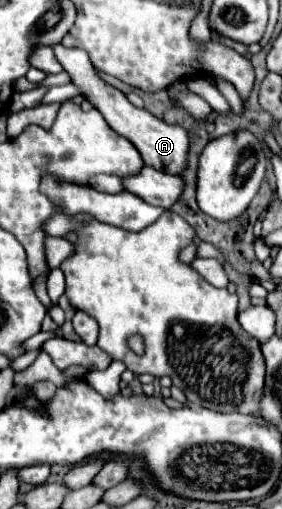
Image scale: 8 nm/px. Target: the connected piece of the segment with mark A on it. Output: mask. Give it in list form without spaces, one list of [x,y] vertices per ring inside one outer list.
[[[53,44],[53,52],[55,52],[55,58],[61,62],[63,70],[69,74],[71,84],[75,84],[81,90],[83,98],[87,102],[91,102],[91,106],[101,112],[105,122],[117,134],[125,136],[139,150],[145,166],[151,166],[161,172],[169,172],[169,174],[179,174],[185,168],[187,150],[189,150],[189,134],[181,126],[171,126],[165,120],[157,120],[147,110],[135,108],[121,90],[113,88],[111,84],[107,84],[103,78],[97,76],[95,68],[89,60],[89,54],[85,50],[65,48],[63,44]]]

